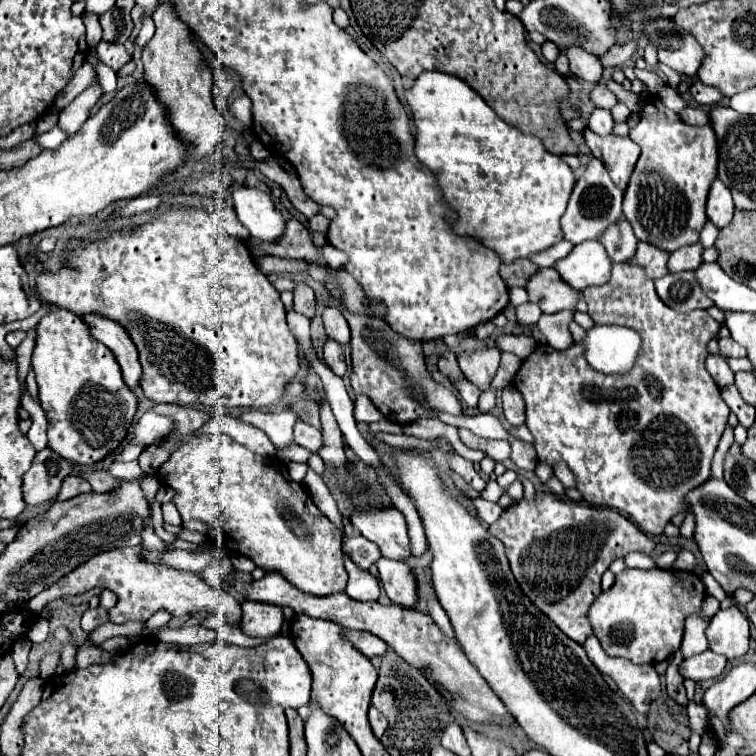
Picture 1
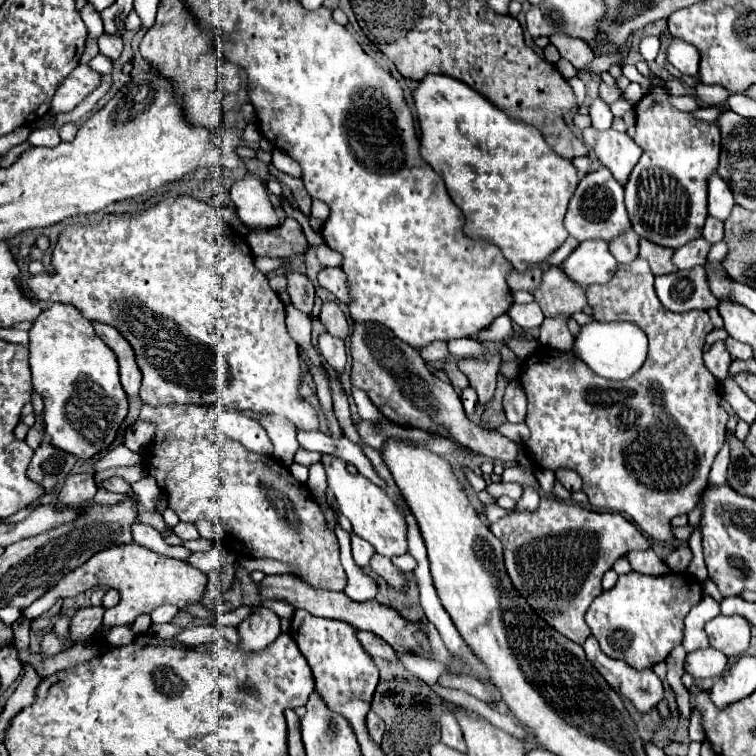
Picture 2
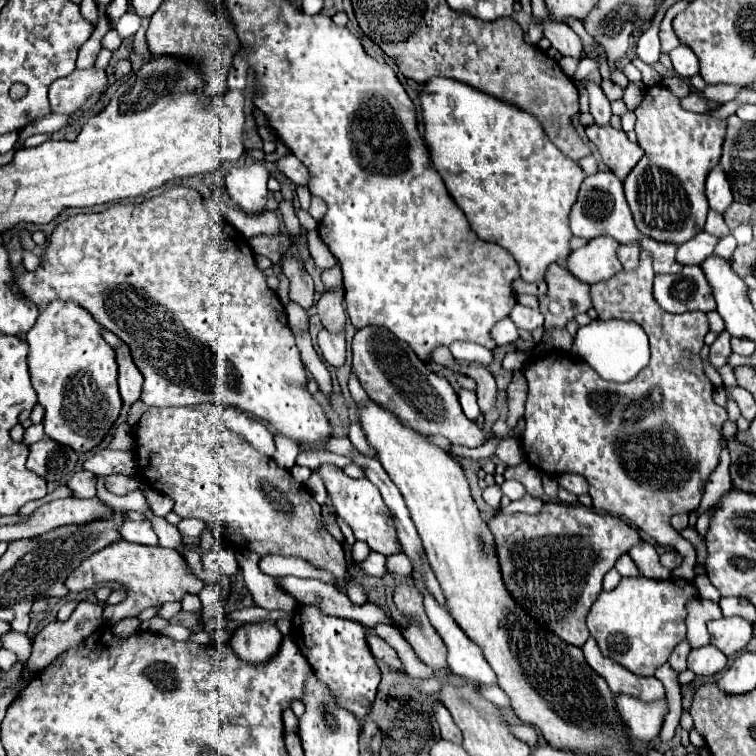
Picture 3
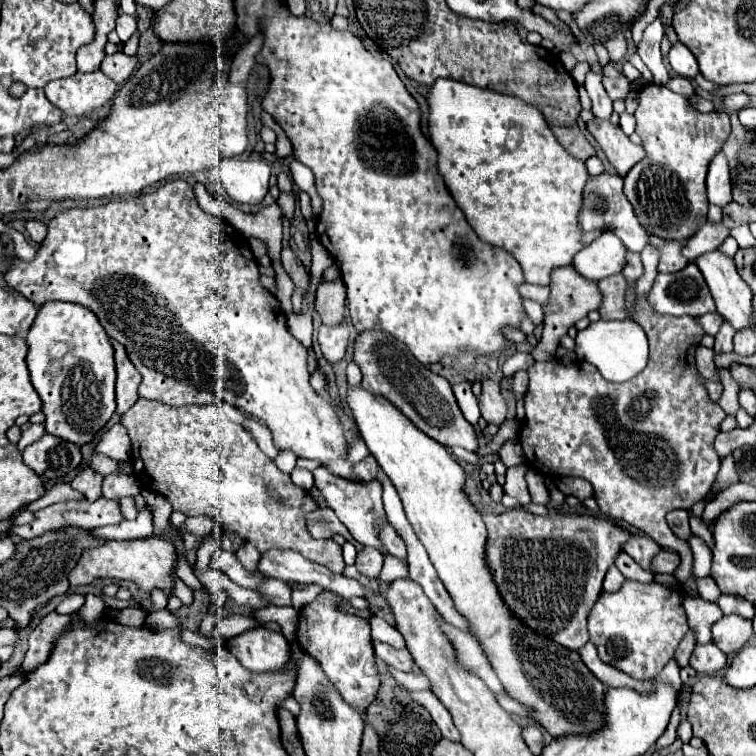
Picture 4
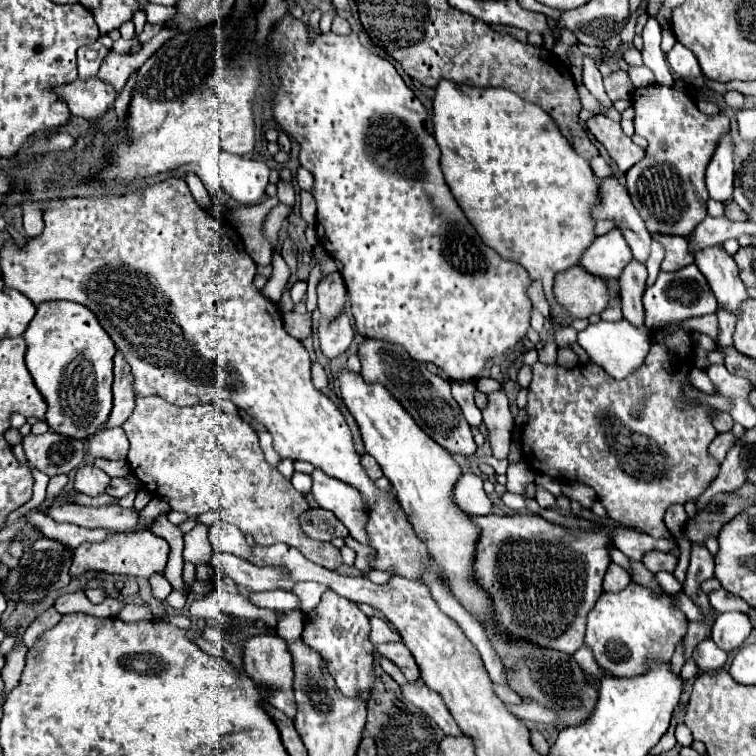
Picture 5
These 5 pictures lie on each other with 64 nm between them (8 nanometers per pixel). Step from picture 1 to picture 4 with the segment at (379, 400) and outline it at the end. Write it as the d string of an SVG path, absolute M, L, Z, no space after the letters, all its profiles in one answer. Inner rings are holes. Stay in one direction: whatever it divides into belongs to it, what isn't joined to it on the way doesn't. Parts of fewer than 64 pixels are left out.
M366 330L358 334L354 342L354 362L362 372L362 388L392 402L418 430L444 446L460 446L470 452L478 448L476 430L468 420L464 420L450 382L420 364L404 342L382 330ZM508 440L508 442L504 442L500 448L499 457L502 462L506 464L506 468L524 464L524 452L522 452L522 446L520 446L518 440Z

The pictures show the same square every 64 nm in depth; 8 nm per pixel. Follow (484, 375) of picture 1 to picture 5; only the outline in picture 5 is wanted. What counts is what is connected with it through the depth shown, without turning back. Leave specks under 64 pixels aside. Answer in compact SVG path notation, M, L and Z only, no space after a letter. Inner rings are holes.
M494 390L488 394L488 402L482 410L484 424L490 432L490 444L492 444L492 454L496 458L506 458L510 450L510 430L514 424L514 418L508 410L508 398L504 392Z

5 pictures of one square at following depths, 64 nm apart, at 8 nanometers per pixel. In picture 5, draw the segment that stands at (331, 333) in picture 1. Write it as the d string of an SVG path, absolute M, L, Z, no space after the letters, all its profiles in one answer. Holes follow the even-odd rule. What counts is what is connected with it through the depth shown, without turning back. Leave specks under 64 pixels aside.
M338 272L328 274L318 284L318 310L326 320L336 320L346 304L346 286Z

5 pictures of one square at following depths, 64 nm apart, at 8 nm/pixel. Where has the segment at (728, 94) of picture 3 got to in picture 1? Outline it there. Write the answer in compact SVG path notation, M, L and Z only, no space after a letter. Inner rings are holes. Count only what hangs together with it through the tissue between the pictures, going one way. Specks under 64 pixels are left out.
M694 80L694 84L690 86L690 94L702 106L714 106L714 104L718 104L722 100L722 94L716 88L706 86L700 80Z

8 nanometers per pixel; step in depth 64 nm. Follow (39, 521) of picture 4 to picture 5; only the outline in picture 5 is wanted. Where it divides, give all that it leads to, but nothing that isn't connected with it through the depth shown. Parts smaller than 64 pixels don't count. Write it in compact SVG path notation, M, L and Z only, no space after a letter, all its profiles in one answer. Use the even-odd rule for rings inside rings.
M64 504L64 506L50 506L44 510L56 522L70 522L84 528L110 528L116 532L134 530L138 524L138 510L122 508L120 504L106 504L106 506L78 506L78 504Z

